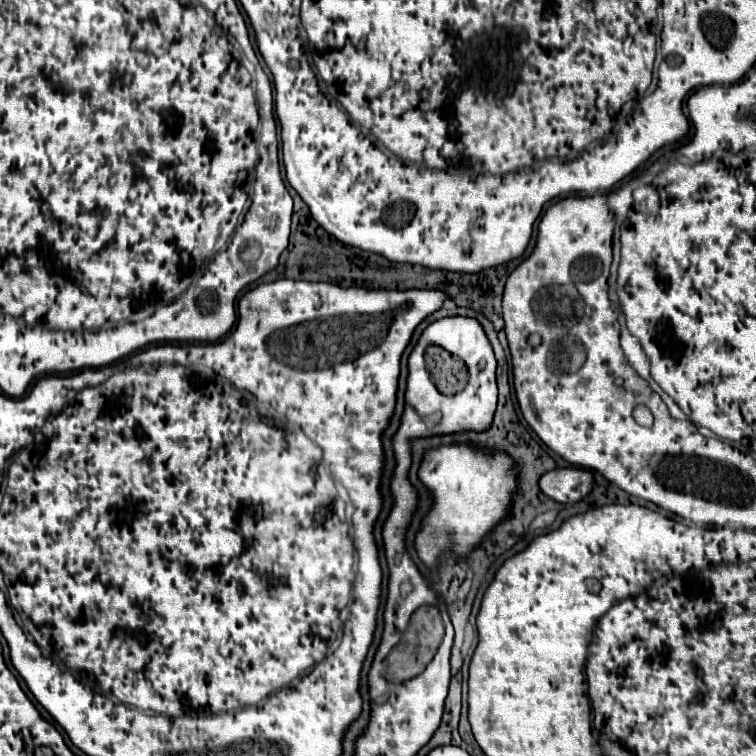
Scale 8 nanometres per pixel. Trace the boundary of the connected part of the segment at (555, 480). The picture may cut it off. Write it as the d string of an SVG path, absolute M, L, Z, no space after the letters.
M574 466L556 468L542 474L538 480L538 486L540 486L540 492L548 498L560 504L574 504L590 494L592 474Z

